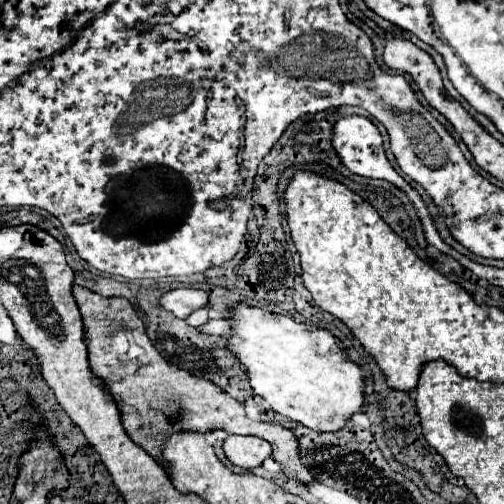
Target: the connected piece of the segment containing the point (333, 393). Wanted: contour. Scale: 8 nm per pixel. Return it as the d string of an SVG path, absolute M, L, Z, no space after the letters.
M243 302L233 304L229 308L229 312L231 312L229 320L231 320L233 332L227 338L227 348L245 368L253 392L257 396L261 396L263 400L267 400L275 412L279 412L295 422L301 422L303 426L307 426L311 430L335 432L345 426L347 418L353 412L363 408L363 400L365 400L363 372L357 364L353 364L347 358L343 344L331 332L327 332L325 338L321 338L321 328L307 330L307 324L303 324L303 322L295 322L289 316L281 316L281 314L273 314L273 312L267 312L261 308L247 306Z

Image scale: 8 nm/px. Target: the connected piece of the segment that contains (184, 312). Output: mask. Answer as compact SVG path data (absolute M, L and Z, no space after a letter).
M177 288L169 290L159 298L159 306L171 312L173 316L185 320L191 312L203 308L207 304L207 294L195 288Z

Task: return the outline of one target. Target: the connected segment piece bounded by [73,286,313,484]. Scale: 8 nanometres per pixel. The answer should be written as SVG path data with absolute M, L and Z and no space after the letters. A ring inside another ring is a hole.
M73 286L73 296L83 316L85 326L85 342L89 348L89 368L97 374L107 386L109 394L117 402L125 432L139 444L145 452L149 452L155 460L161 456L161 440L165 436L185 430L185 432L201 432L207 434L211 430L225 430L229 434L249 434L267 440L273 446L273 460L283 466L283 474L295 478L303 484L311 482L313 476L299 460L299 442L295 434L281 424L265 424L253 422L245 416L243 404L223 392L211 380L193 376L173 364L169 364L151 344L145 334L145 326L135 314L133 306L125 298L105 298L97 292L91 292L81 286ZM125 332L135 334L135 344L143 348L141 358L123 362L119 354L127 352Z

